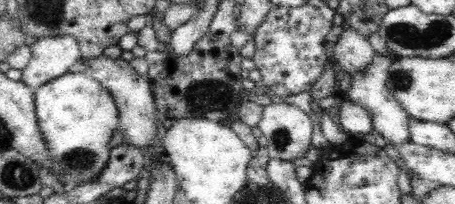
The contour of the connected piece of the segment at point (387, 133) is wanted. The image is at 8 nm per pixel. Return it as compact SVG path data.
M374 53L372 63L362 71L352 75L351 87L345 93L345 98L361 105L370 116L374 131L383 137L385 144L392 144L394 147L402 143L410 142L410 114L402 109L398 100L390 93L386 87L387 74L389 67L392 65L388 56Z

